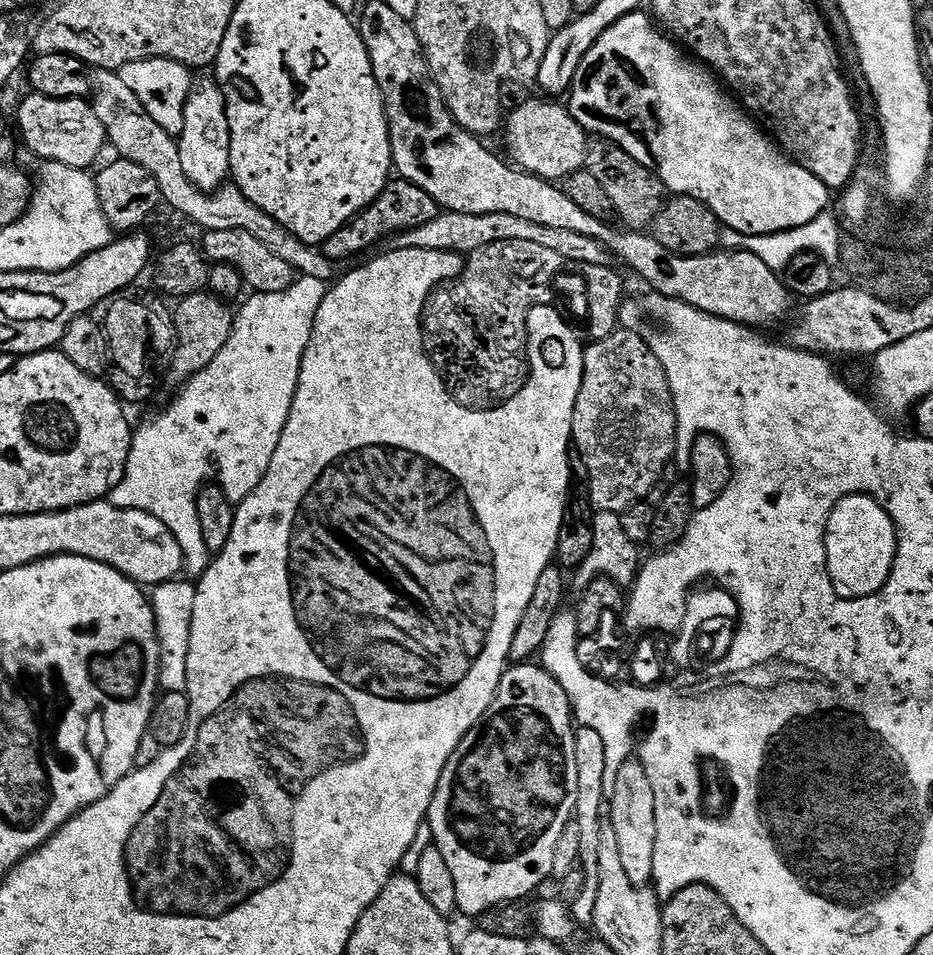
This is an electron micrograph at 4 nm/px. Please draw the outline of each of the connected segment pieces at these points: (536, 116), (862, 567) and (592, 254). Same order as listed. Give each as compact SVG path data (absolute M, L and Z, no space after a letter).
M556 102L524 104L512 117L507 117L504 140L508 143L511 163L517 169L544 180L563 182L570 174L581 171L588 157L589 133L569 114L567 107Z
M848 495L839 500L827 519L827 573L835 593L843 600L857 600L880 592L889 580L897 554L897 532L887 507L868 495Z
M441 211L434 222L418 226L409 232L400 232L386 241L392 250L438 250L439 252L459 252L471 254L490 246L494 242L534 242L538 246L547 246L554 250L565 262L577 260L580 266L585 264L609 263L610 253L603 244L594 238L574 234L574 230L554 230L554 226L538 226L538 222L526 222L526 218L514 218L514 214L462 214L461 212Z

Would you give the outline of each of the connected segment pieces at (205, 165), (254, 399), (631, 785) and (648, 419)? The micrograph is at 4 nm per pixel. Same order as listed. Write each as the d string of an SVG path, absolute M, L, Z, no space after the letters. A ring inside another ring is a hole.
M208 78L195 85L184 107L184 125L178 137L180 153L182 154L182 170L186 170L186 178L198 186L203 192L214 192L224 187L229 179L232 167L230 166L230 122L226 118L226 102L222 90L215 79Z
M300 276L284 292L260 294L256 299L256 312L248 316L248 328L233 327L228 344L222 346L218 358L183 385L176 398L180 404L172 404L153 424L135 429L132 449L122 482L112 489L110 502L119 508L142 510L154 514L182 546L185 565L209 563L210 553L202 538L202 525L198 523L198 494L205 484L217 480L233 505L240 505L262 482L274 450L282 438L286 418L290 418L290 406L294 402L294 390L298 386L298 374L302 370L302 358L314 330L314 318L326 291L325 281Z
M629 758L615 769L610 780L610 821L614 836L618 838L618 859L622 862L622 870L626 870L626 877L630 882L641 886L647 885L654 870L654 838L656 837L656 819L654 818L654 790L650 787L652 780L646 778L646 770L640 765L639 759Z
M627 326L621 327L610 338L591 341L584 349L584 373L582 374L582 386L578 390L578 402L574 406L574 422L572 423L572 442L574 452L580 455L580 460L584 463L584 472L588 475L587 499L591 507L596 512L615 512L626 511L630 506L647 501L648 495L656 488L656 483L660 480L660 475L664 472L664 467L672 460L672 455L676 452L676 411L674 410L674 398L670 394L670 382L666 378L666 370L662 370L662 362L650 350L647 339L643 335L639 336L639 331Z

